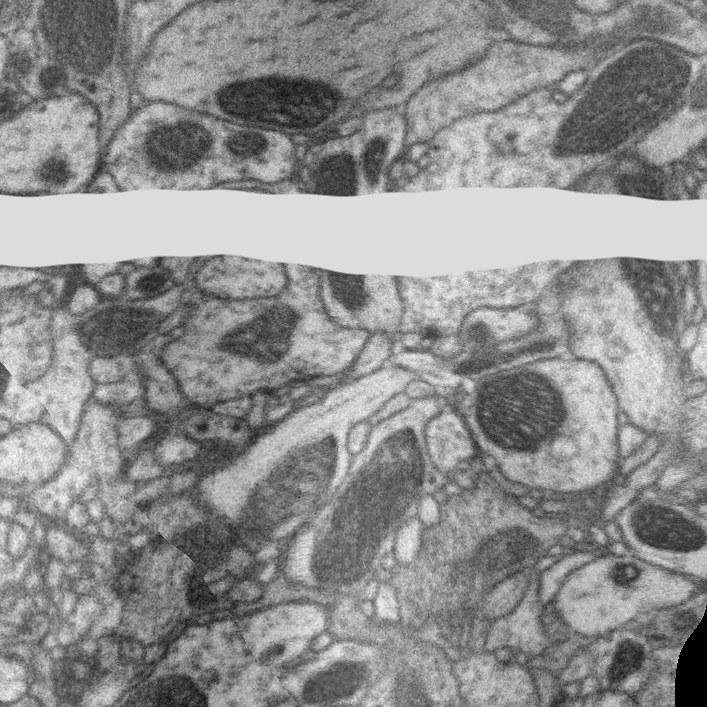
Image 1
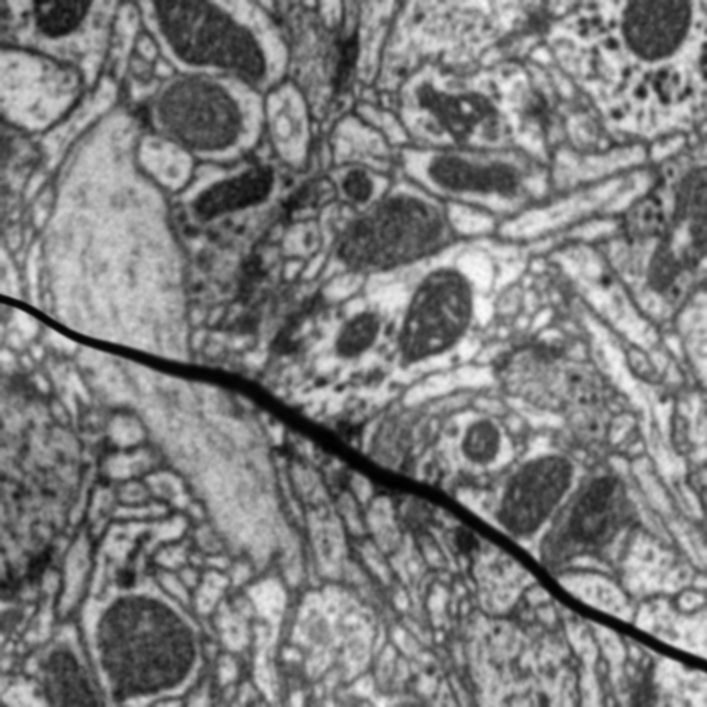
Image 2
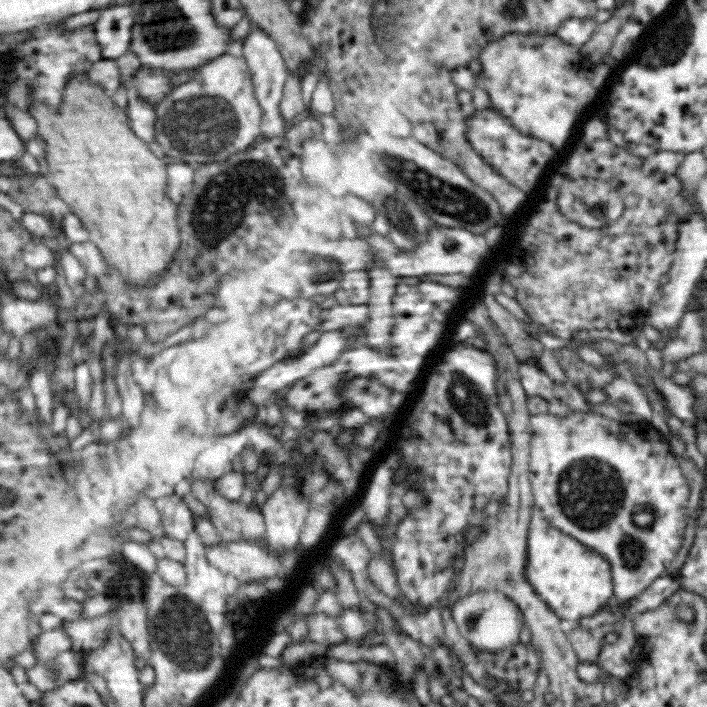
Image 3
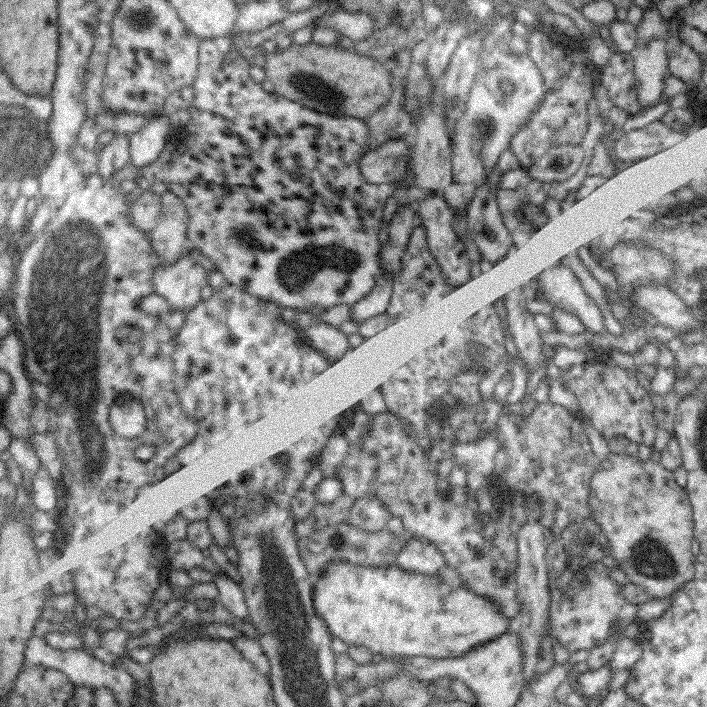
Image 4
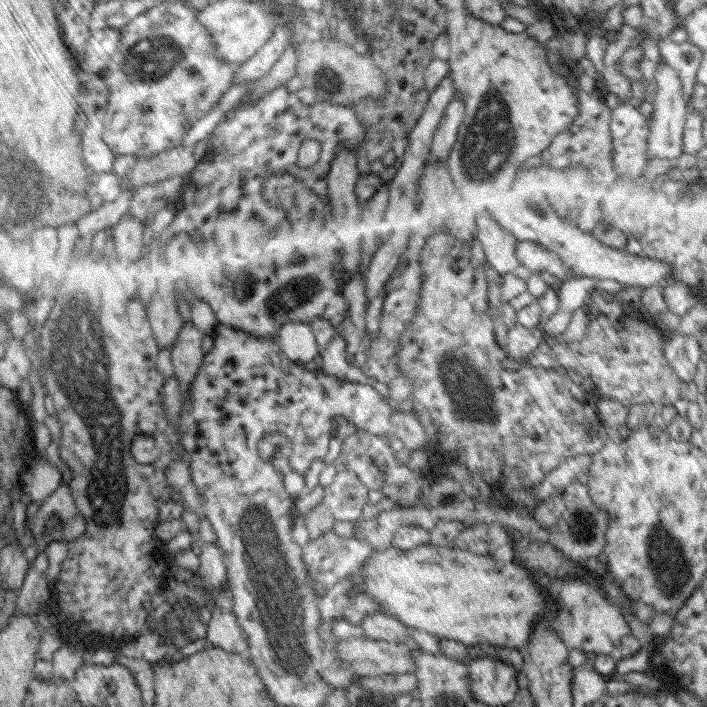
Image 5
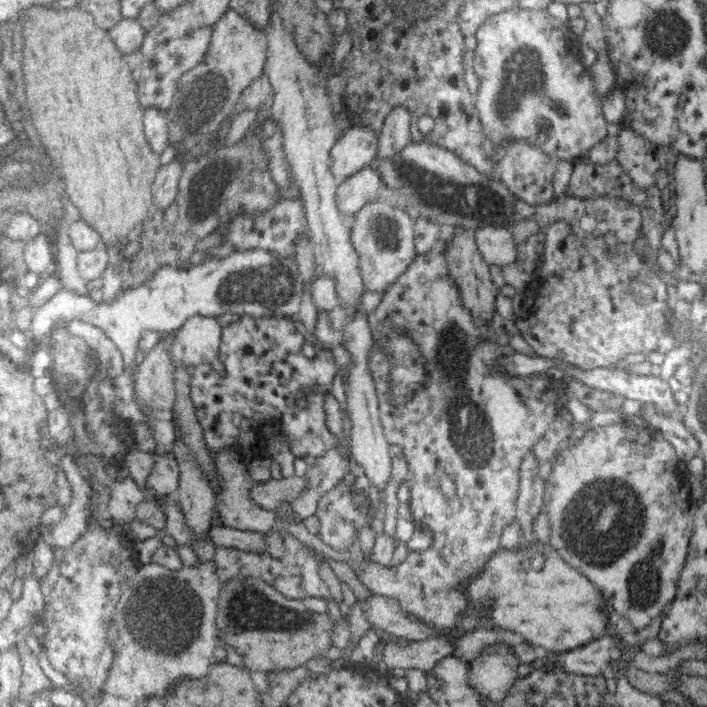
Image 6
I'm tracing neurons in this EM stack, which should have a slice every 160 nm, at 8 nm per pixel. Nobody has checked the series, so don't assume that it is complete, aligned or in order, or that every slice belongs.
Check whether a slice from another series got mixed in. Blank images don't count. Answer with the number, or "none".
1

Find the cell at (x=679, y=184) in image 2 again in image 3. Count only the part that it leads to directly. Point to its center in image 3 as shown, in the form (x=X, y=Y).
(x=573, y=277)

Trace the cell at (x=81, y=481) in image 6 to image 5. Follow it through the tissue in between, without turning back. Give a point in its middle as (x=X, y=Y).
(x=41, y=481)

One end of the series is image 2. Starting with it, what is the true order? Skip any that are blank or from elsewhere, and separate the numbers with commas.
2, 3, 6, 5, 4

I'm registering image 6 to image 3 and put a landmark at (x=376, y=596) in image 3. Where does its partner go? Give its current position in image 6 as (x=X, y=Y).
(x=392, y=624)

